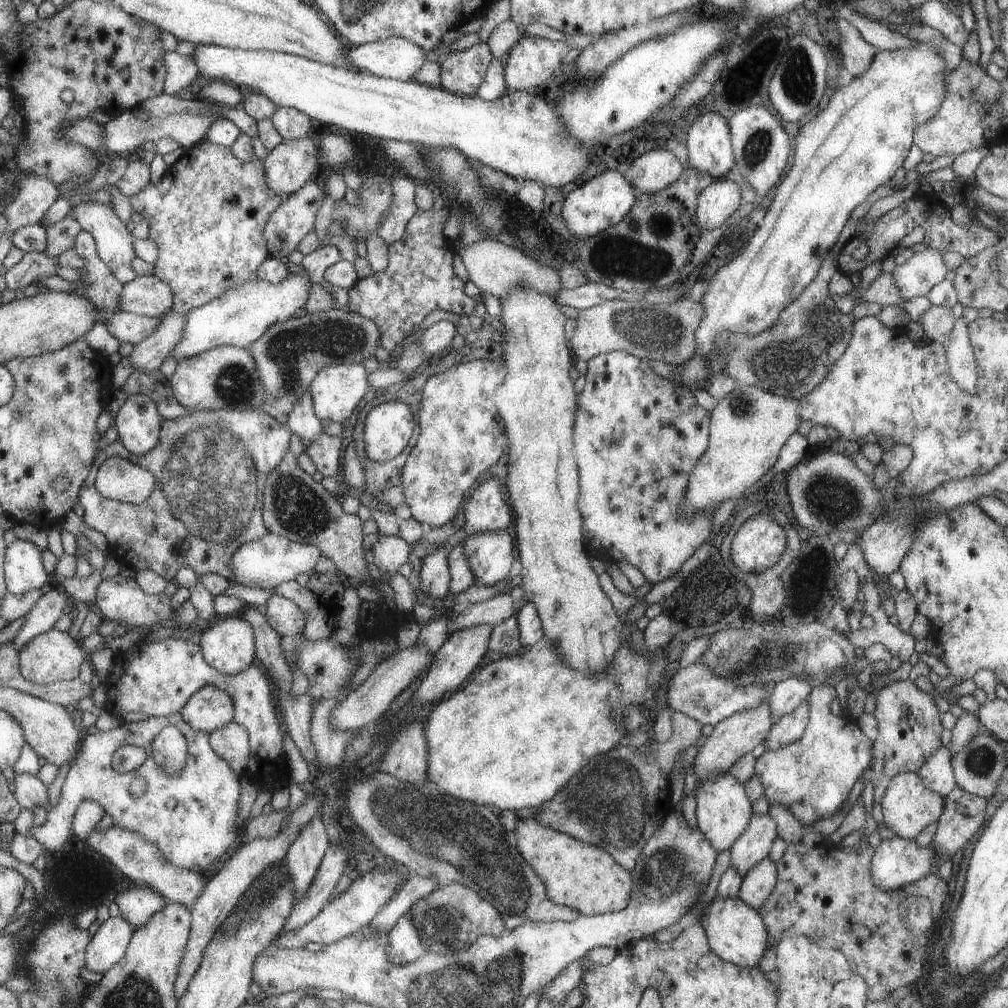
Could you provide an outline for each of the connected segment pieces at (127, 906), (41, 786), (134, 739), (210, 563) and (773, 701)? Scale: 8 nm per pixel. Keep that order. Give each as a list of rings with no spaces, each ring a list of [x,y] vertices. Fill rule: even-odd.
[[[135,883],[118,898],[122,915],[135,928],[148,924],[150,918],[166,906],[165,898],[148,885]]]
[[[16,772],[16,793],[18,800],[24,806],[24,809],[36,810],[40,806],[52,804],[50,796],[50,786],[40,780],[40,776],[30,773],[21,774]]]
[[[180,712],[169,717],[124,722],[110,731],[87,735],[80,758],[69,770],[59,803],[51,809],[44,826],[33,828],[32,836],[45,846],[47,855],[62,850],[66,842],[75,838],[74,822],[82,802],[98,800],[114,818],[116,826],[134,830],[136,834],[144,834],[150,842],[156,842],[158,850],[162,850],[174,866],[201,872],[228,848],[236,848],[239,842],[242,832],[242,825],[238,824],[240,792],[240,776],[213,749],[209,733],[194,730]],[[168,725],[176,726],[187,740],[188,760],[178,776],[166,776],[164,768],[160,768],[152,756],[152,740]],[[128,744],[144,748],[147,758],[133,771],[118,772],[114,768],[114,754]],[[136,778],[144,778],[148,784],[146,794],[140,798],[132,796],[128,790]]]
[[[205,410],[193,411],[190,414],[185,414],[184,416],[179,416],[173,419],[166,419],[162,425],[161,438],[158,444],[150,449],[148,453],[143,455],[134,454],[133,451],[126,450],[125,442],[122,442],[121,438],[114,441],[105,449],[99,452],[97,456],[97,461],[94,464],[94,468],[90,474],[88,481],[85,481],[84,488],[81,492],[80,501],[81,504],[86,508],[85,510],[85,521],[88,526],[93,529],[98,530],[100,533],[107,537],[107,544],[105,549],[112,554],[121,564],[122,567],[133,570],[134,572],[138,570],[152,570],[164,578],[166,581],[175,578],[176,572],[182,567],[192,568],[195,574],[199,577],[202,574],[216,573],[222,575],[224,578],[229,579],[229,581],[234,583],[234,574],[231,569],[231,560],[233,554],[241,548],[245,542],[257,541],[258,538],[266,536],[269,533],[265,527],[264,514],[263,514],[263,486],[265,484],[265,479],[268,474],[274,471],[278,465],[281,464],[281,459],[285,457],[285,454],[289,452],[290,438],[292,438],[293,431],[287,423],[278,422],[278,419],[272,418],[269,414],[266,414],[262,410]],[[112,457],[124,457],[127,458],[128,463],[134,463],[142,468],[147,468],[152,473],[156,474],[156,488],[154,492],[144,502],[140,504],[130,504],[119,500],[114,500],[108,498],[106,495],[102,494],[102,491],[98,488],[97,480],[99,473],[101,472],[102,465]]]
[[[792,676],[775,683],[771,693],[768,693],[766,701],[773,708],[773,722],[778,722],[782,716],[796,710],[804,700],[809,700],[811,690],[810,682]]]

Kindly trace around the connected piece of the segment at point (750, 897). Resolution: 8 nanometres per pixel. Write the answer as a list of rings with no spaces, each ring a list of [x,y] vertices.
[[[766,857],[743,877],[738,897],[754,909],[760,910],[762,902],[768,898],[776,884],[776,863]]]

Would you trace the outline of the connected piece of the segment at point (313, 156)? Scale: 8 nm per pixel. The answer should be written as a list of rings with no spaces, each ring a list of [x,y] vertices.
[[[310,135],[298,140],[283,140],[276,148],[269,151],[263,162],[268,185],[277,191],[278,195],[288,197],[300,190],[308,180],[312,180],[312,176],[318,168],[318,150],[316,150],[314,142],[310,140]]]

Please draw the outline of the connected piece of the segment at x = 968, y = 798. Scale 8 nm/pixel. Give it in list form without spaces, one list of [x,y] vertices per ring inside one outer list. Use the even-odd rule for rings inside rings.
[[[960,787],[945,796],[945,810],[937,820],[936,832],[931,842],[939,859],[937,867],[942,864],[941,858],[952,859],[982,828],[987,814],[986,806],[987,799],[970,794]]]

